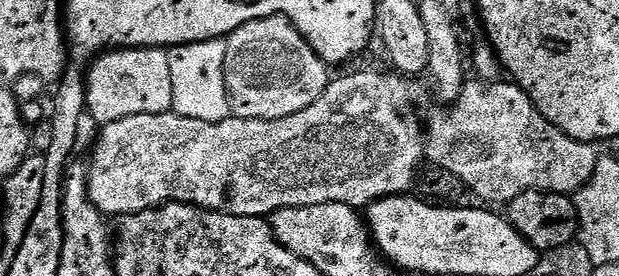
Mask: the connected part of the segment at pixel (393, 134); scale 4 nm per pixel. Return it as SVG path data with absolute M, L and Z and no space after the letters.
M354 71L351 73L351 75L340 76L339 79L338 76L331 78L330 84L327 85L327 87L324 89L324 93L321 95L321 97L312 105L308 105L308 109L304 109L300 113L292 113L292 117L280 117L279 119L240 119L237 117L229 117L219 121L219 123L213 123L212 121L193 120L192 117L182 116L177 113L167 113L164 115L137 115L136 117L126 117L120 121L116 121L115 123L107 123L101 128L102 136L100 136L98 139L98 148L96 148L94 151L94 164L92 164L90 167L90 175L88 174L90 200L106 217L112 217L112 215L115 215L115 217L135 215L141 211L151 211L153 207L162 207L166 203L187 203L193 207L200 207L204 211L219 211L225 215L239 215L240 217L270 217L273 216L275 211L279 211L280 209L307 207L308 205L324 205L325 203L339 203L340 205L348 205L349 207L353 207L355 209L366 209L369 208L371 203L375 203L381 199L387 199L393 195L407 194L407 192L411 190L410 186L413 185L414 178L416 178L418 175L418 170L420 170L422 167L422 162L427 159L427 161L430 162L432 166L434 166L431 168L437 169L439 172L448 175L455 175L456 177L460 177L460 181L464 186L466 186L467 189L469 189L471 192L475 191L475 193L483 199L483 201L481 200L483 204L494 205L490 203L502 203L502 205L509 205L512 200L514 200L516 197L520 197L520 193L524 193L525 191L551 191L557 195L573 196L575 193L581 191L582 188L585 187L586 182L590 180L594 173L596 173L596 167L600 158L600 152L597 151L599 148L595 146L595 144L582 143L578 139L568 137L556 125L549 123L549 121L540 113L540 109L537 107L537 105L535 105L534 102L530 100L530 94L522 90L522 88L513 81L473 81L474 83L470 81L465 84L463 91L460 93L458 99L455 100L454 103L449 104L447 107L437 105L438 107L426 108L426 106L428 106L430 103L430 99L428 96L426 96L425 85L418 83L422 81L419 81L414 77L407 77L401 73L389 74L390 75L385 75L385 73L382 71Z

